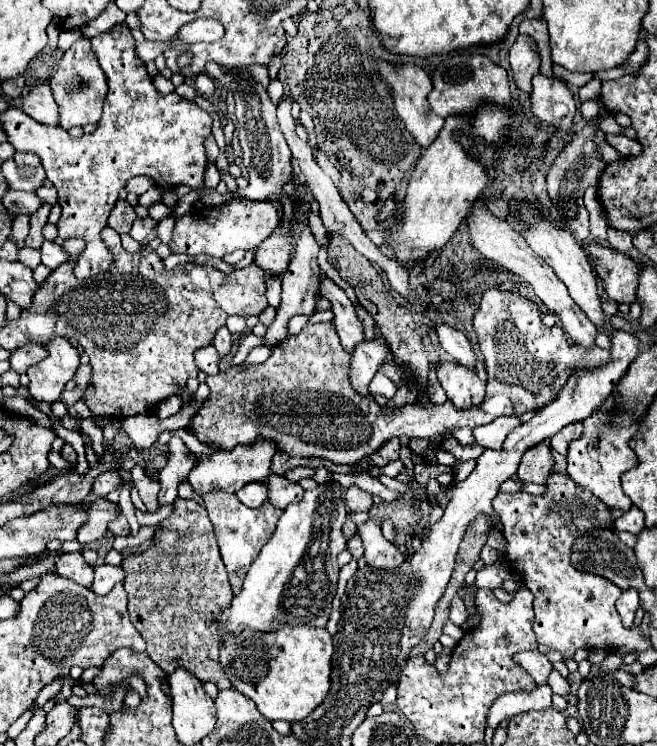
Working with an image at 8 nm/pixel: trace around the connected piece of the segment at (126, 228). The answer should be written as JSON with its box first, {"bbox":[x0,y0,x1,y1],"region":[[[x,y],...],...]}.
{"bbox":[108,200,136,234],"region":[[[118,200],[110,212],[108,226],[114,228],[118,234],[124,234],[124,232],[130,232],[134,220],[136,220],[134,206],[130,206],[126,200]]]}

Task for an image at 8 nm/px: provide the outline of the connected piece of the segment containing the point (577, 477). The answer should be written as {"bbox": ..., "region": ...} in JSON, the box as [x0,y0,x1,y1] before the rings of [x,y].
{"bbox":[568,410,638,510],"region":[[[596,410],[592,416],[584,420],[584,434],[582,438],[574,440],[568,450],[568,476],[582,488],[590,490],[606,508],[610,510],[630,510],[630,500],[620,486],[620,476],[632,470],[638,464],[636,454],[630,450],[628,442],[632,434],[636,434],[638,426],[630,428],[614,428],[608,424],[608,412]]]}

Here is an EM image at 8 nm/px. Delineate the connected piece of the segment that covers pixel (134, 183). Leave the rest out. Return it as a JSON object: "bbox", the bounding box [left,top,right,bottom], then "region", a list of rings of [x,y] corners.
{"bbox":[126,176,154,196],"region":[[[134,176],[134,178],[126,184],[126,190],[140,196],[140,194],[148,192],[152,186],[154,186],[154,182],[152,182],[148,176]]]}

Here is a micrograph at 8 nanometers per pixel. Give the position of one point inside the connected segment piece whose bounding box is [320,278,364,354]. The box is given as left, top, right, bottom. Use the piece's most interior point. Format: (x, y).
(350, 329)

